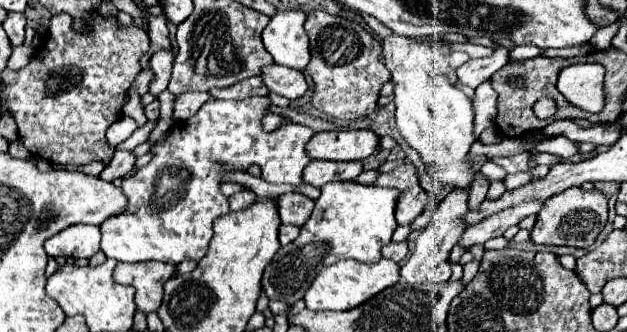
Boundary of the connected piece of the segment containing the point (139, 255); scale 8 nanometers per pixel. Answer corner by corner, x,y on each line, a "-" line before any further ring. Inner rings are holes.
246,98
246,100
212,100
206,102
192,118
176,122
170,130
164,144
156,144
152,148
154,160
138,168
134,178
122,182
122,190
128,192
128,214
120,214
104,222
102,228
102,252
108,258
118,262
146,262
146,260
162,260
170,264
178,264
182,260
200,262
212,240
212,224
218,216
228,212
228,198
220,192
220,178
226,170
246,170
250,164
262,168
264,176
270,176
272,184
292,184
304,186
302,172
310,164
310,156
306,152
306,144
316,134
312,128
302,124
290,124
284,128
276,128
274,132
262,132
262,118
270,106
268,98

